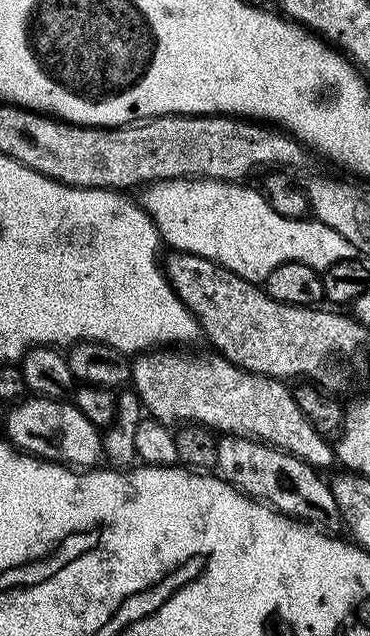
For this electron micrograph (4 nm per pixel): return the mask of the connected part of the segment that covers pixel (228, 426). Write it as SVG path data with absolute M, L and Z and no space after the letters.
M147 350L133 357L130 365L132 389L141 400L142 407L153 419L167 426L182 426L187 422L209 428L218 434L231 436L248 436L252 440L260 440L264 444L272 444L284 452L291 452L315 470L323 470L336 457L331 441L320 435L304 418L298 405L298 396L290 393L291 385L273 376L261 376L249 372L246 368L236 366L213 350L205 350L199 356L190 352L174 352L178 350Z

